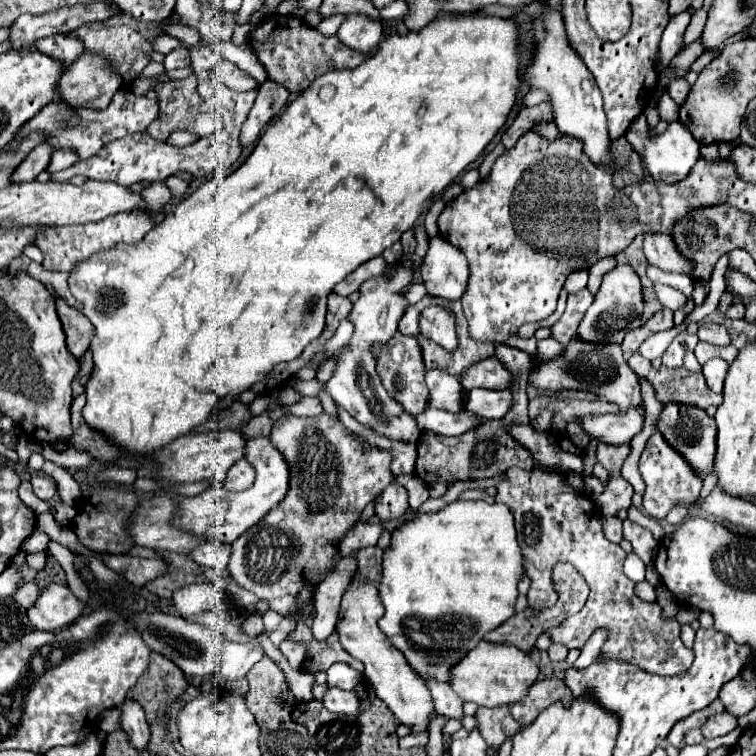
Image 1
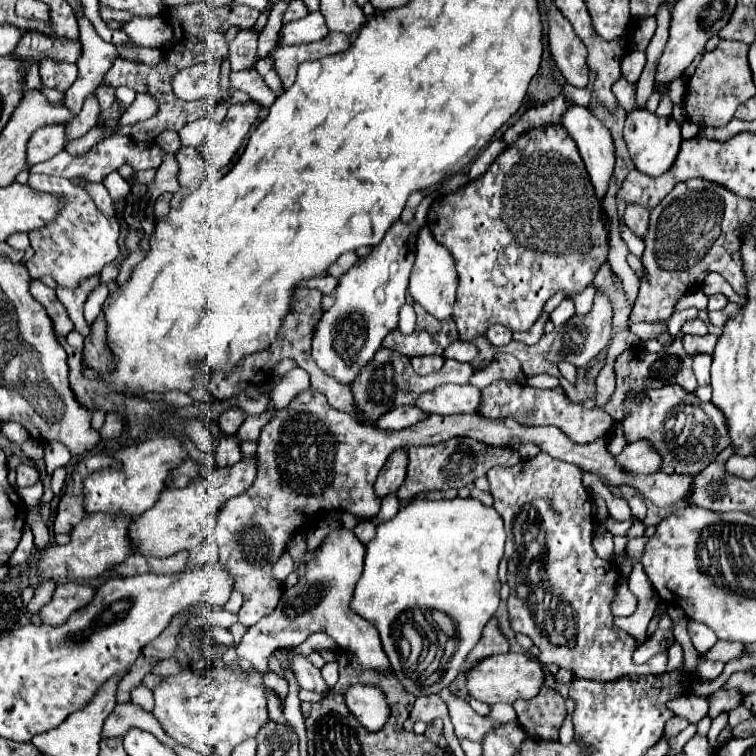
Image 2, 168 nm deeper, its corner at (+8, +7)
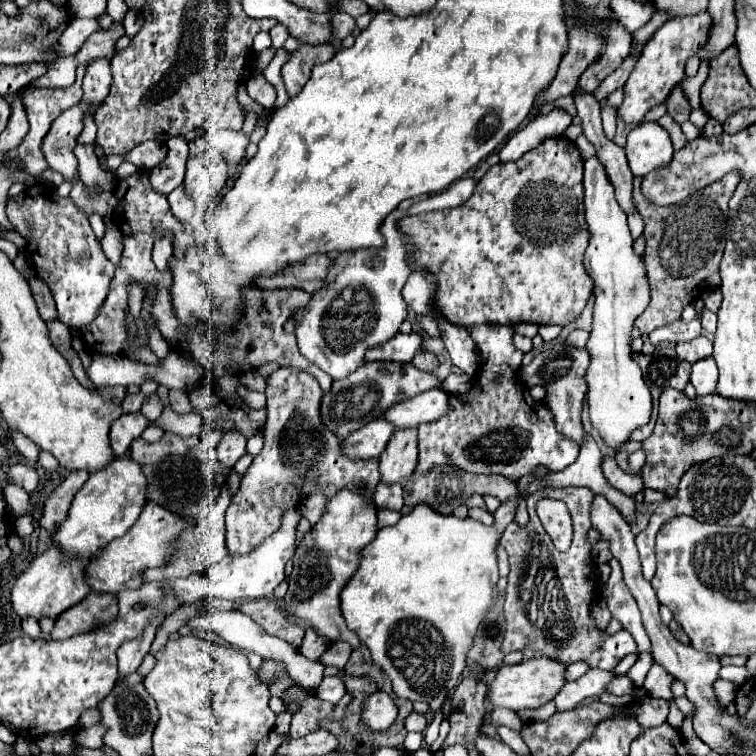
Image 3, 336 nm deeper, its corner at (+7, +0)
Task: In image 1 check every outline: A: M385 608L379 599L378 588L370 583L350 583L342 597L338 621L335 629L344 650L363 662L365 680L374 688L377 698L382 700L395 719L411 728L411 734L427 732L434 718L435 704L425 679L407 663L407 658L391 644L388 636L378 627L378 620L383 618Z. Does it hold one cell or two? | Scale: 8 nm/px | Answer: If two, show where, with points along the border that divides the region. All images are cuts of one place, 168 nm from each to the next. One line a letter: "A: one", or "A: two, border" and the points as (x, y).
A: one

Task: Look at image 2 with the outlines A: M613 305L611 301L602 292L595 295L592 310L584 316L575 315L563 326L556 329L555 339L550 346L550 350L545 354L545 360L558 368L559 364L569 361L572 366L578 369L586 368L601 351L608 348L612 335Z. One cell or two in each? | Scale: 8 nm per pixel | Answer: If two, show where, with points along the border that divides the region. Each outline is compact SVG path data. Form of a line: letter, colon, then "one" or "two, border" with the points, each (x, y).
A: one

